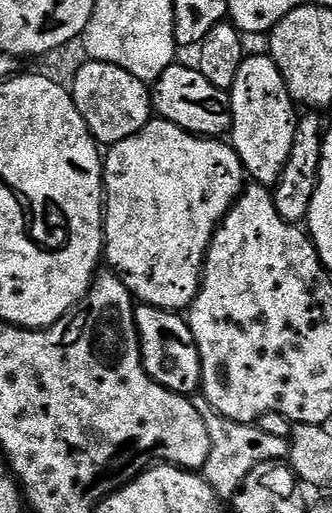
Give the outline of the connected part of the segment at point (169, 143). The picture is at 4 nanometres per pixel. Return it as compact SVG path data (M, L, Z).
M161 118L151 119L150 123L144 126L144 130L132 134L132 138L124 138L124 142L109 145L102 166L104 227L106 229L104 260L107 265L110 263L114 267L111 269L117 275L122 277L122 283L126 285L126 289L129 290L135 301L151 304L154 308L164 308L167 312L189 309L190 304L196 298L199 286L202 284L206 252L210 249L210 239L213 238L214 231L218 229L218 225L230 213L230 208L234 205L235 200L242 195L244 191L242 180L244 181L244 169L240 158L225 139L196 136L194 133L185 132L180 126L169 124L167 120Z

